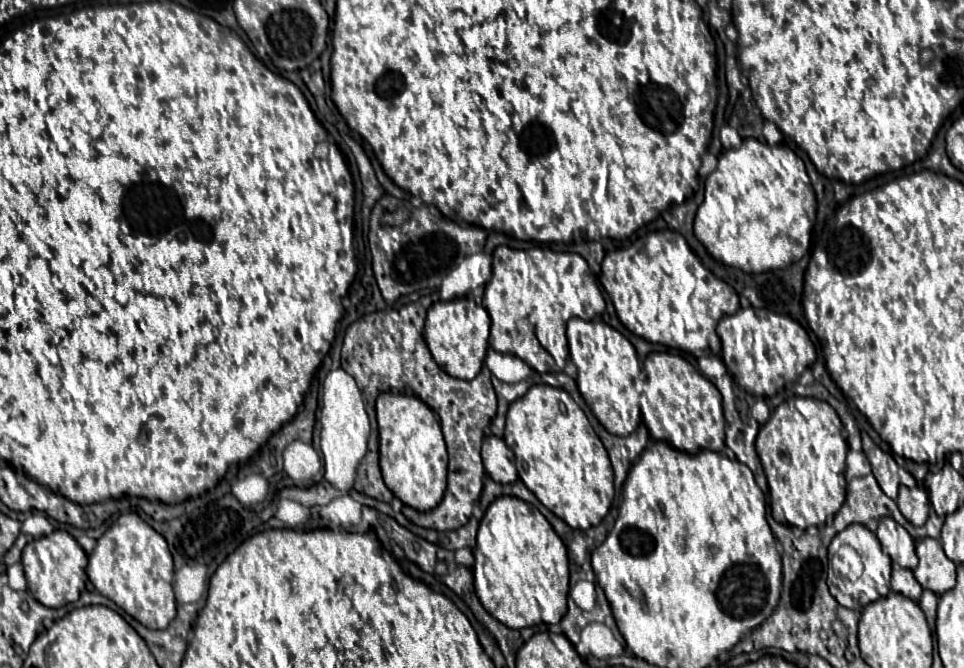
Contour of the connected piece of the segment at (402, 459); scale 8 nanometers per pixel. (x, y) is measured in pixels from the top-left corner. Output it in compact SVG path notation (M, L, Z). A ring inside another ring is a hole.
M382 392L376 400L379 432L379 466L386 486L406 506L418 512L432 510L442 502L446 492L448 454L440 422L434 412L416 396Z

